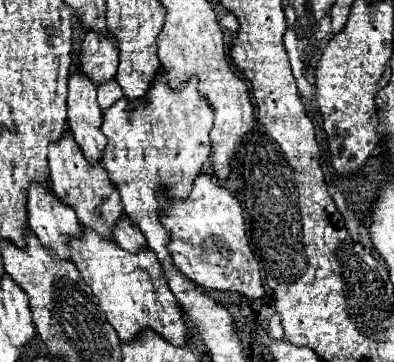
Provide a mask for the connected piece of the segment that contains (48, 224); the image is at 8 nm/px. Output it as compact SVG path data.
M32 184L28 192L28 226L54 258L72 260L68 238L82 236L76 212L64 206L52 190L42 184Z

